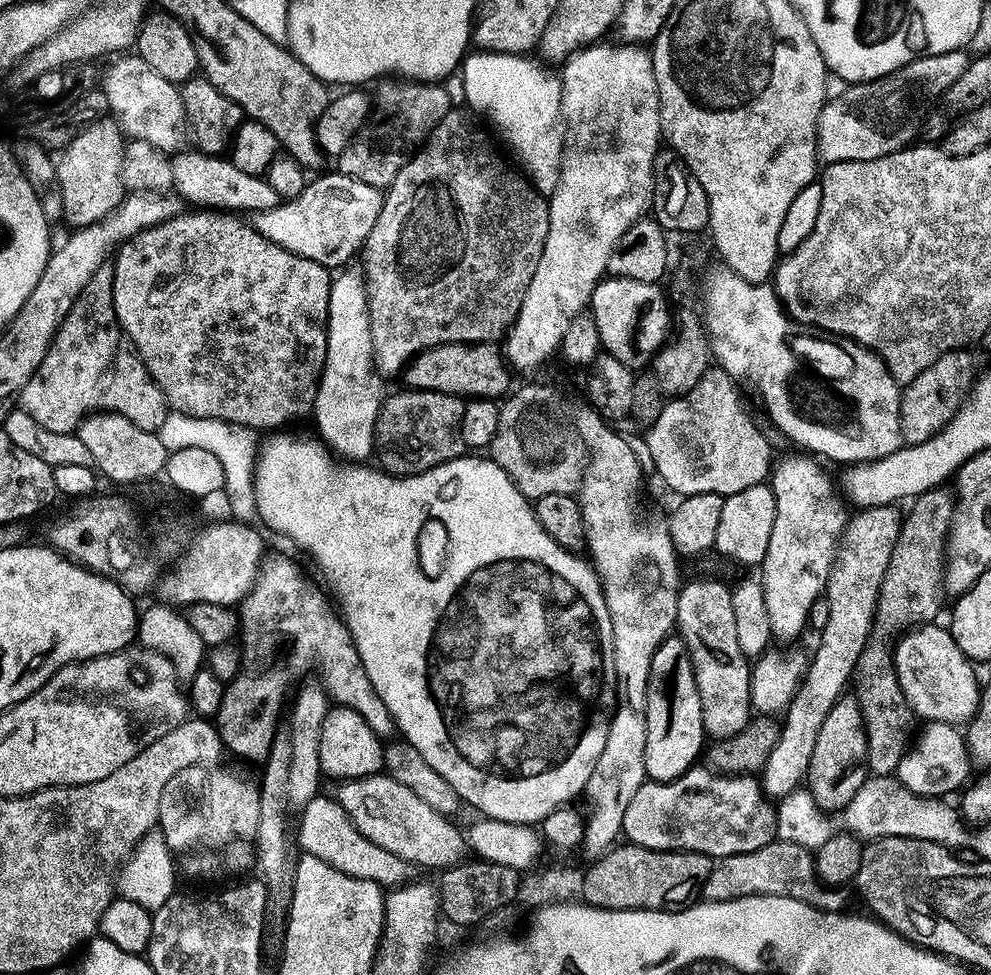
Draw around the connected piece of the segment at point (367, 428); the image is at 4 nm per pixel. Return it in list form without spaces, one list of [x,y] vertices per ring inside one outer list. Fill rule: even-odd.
[[[345,267],[339,273],[341,276],[337,275],[333,279],[330,290],[328,350],[324,373],[320,376],[320,390],[316,395],[314,421],[319,439],[337,457],[345,456],[342,458],[348,462],[364,462],[374,452],[376,423],[386,399],[386,391],[385,381],[377,371],[372,355],[368,290],[364,287],[364,273],[359,267],[352,267]]]

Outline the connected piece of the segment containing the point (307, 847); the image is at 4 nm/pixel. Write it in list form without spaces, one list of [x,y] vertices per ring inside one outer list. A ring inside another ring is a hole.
[[[315,796],[299,813],[298,842],[305,855],[321,858],[350,877],[366,878],[383,888],[400,887],[413,879],[413,865],[362,835],[340,803],[324,796]]]

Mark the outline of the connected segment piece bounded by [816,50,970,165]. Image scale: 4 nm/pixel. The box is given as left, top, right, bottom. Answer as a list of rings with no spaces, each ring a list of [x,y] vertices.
[[[967,51],[943,52],[933,56],[920,56],[904,64],[898,70],[886,74],[877,80],[865,80],[862,84],[853,84],[837,100],[829,100],[825,103],[818,126],[818,138],[816,139],[816,151],[819,159],[825,165],[834,162],[850,162],[851,160],[873,160],[889,156],[895,152],[909,147],[916,135],[921,135],[926,121],[934,107],[943,96],[944,92],[958,82],[958,78],[968,69],[970,59]]]

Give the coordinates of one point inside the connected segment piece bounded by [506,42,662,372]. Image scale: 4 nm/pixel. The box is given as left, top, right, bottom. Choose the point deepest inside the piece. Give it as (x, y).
(609, 107)

